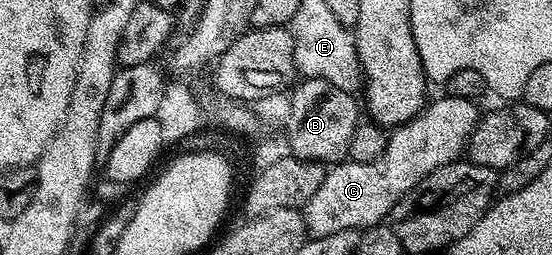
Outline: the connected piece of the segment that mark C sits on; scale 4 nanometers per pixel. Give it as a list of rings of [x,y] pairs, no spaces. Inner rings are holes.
[[[442,95],[439,101],[433,101],[431,100],[411,121],[405,121],[389,134],[387,147],[384,148],[384,153],[378,159],[371,162],[354,162],[346,159],[335,164],[327,172],[324,183],[320,183],[316,195],[312,195],[312,199],[308,199],[304,207],[306,231],[311,238],[336,235],[336,231],[348,231],[349,229],[361,231],[373,225],[383,224],[389,218],[392,207],[396,207],[398,200],[408,191],[412,191],[416,183],[432,175],[432,171],[459,160],[466,153],[466,145],[470,141],[470,136],[480,116],[477,104],[468,99],[449,95]]]

